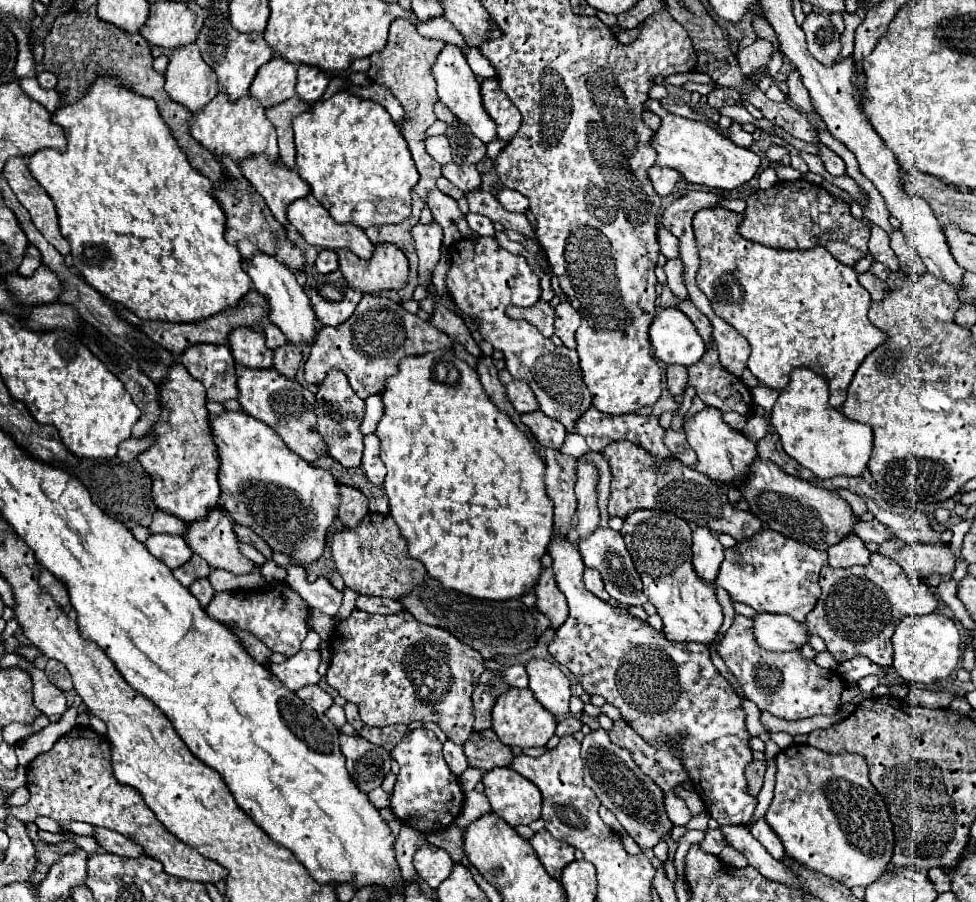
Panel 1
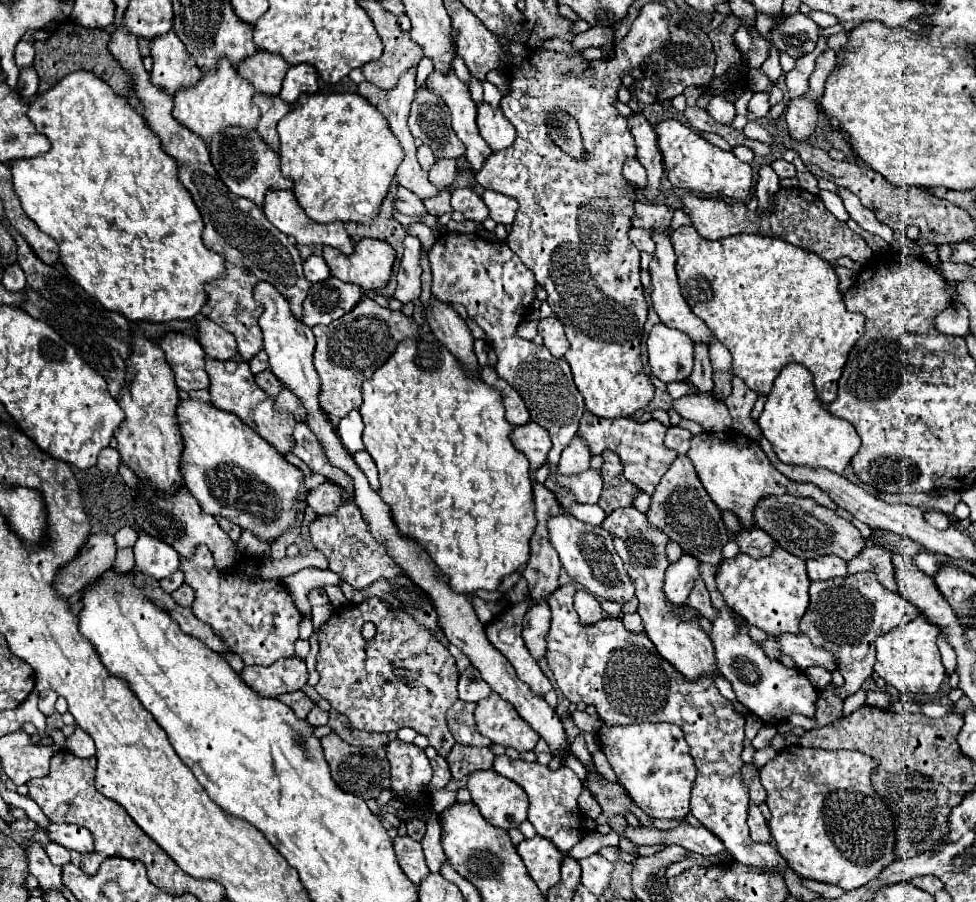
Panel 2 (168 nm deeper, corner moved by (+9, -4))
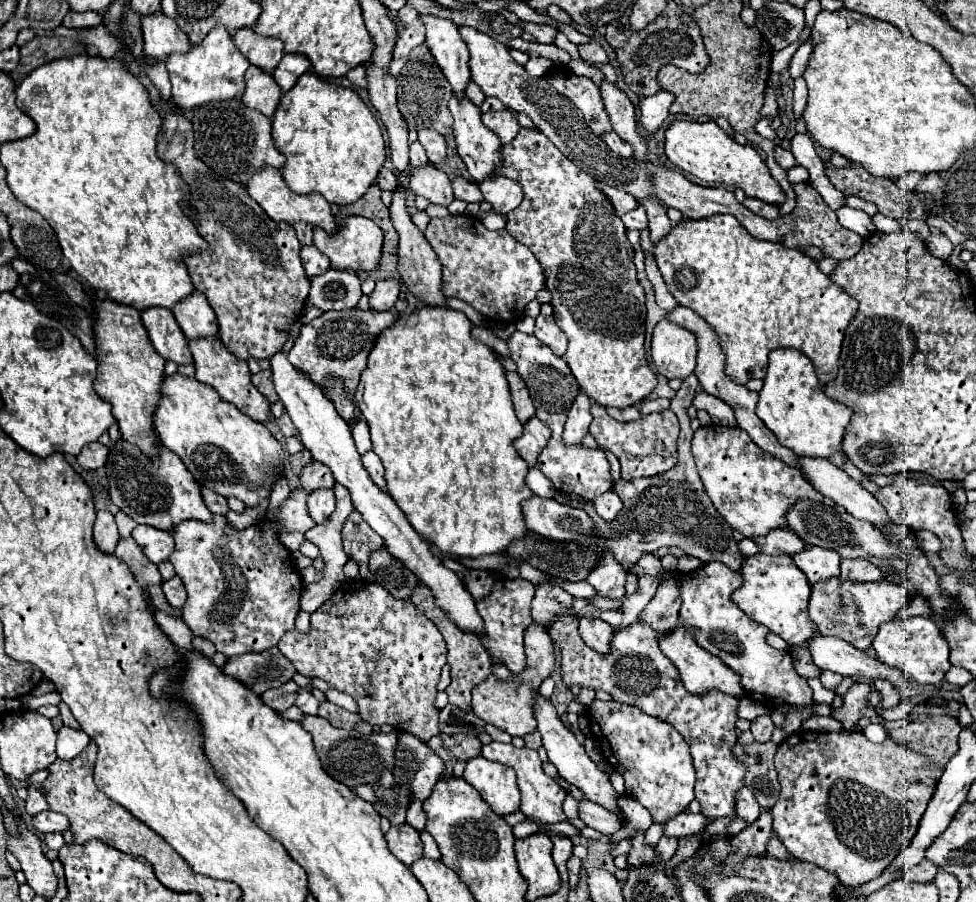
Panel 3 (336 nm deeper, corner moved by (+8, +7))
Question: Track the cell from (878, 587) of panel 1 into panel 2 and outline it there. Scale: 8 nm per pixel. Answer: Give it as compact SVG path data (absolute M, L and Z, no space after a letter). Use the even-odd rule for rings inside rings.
M869 571L811 583L809 593L811 603L801 619L799 629L811 639L813 645L825 647L835 655L841 675L845 677L845 685L836 689L842 699L857 693L863 681L871 677L875 663L875 639L921 615L917 607L913 607L913 603L909 603L901 593L881 587L877 577Z

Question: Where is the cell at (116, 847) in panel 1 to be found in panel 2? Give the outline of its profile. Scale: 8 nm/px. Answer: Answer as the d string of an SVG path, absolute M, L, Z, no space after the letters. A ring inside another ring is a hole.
M51 823L45 829L47 837L53 843L63 845L69 851L77 851L81 855L87 855L93 851L93 837L85 827L79 825L61 825L61 823Z

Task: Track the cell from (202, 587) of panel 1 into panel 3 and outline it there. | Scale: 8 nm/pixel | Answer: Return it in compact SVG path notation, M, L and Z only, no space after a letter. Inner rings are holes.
M174 576L168 582L164 582L162 590L164 590L166 600L170 602L170 606L174 606L174 608L182 608L184 606L184 602L186 602L186 588L184 588L184 582L178 576Z

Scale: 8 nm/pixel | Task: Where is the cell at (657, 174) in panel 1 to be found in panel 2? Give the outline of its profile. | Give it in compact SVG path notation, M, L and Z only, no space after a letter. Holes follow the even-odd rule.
M629 159L629 161L623 163L623 177L627 181L637 183L639 187L645 187L645 183L647 183L647 173L637 159Z

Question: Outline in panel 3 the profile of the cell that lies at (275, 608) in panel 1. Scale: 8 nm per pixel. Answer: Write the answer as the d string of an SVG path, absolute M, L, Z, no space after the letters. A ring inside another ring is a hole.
M296 488L290 492L288 500L278 510L276 514L278 522L264 520L242 532L234 530L226 522L226 518L218 514L214 514L214 522L210 524L200 522L200 520L186 520L178 524L178 528L174 530L172 536L176 542L176 548L170 556L170 562L174 564L176 574L184 580L184 586L188 592L188 600L182 606L182 618L194 634L212 640L218 652L226 656L264 652L276 646L286 632L294 630L294 620L300 612L302 578L298 570L294 568L290 552L278 542L278 532L280 530L306 532L308 528L316 526L308 514L306 500L308 500L308 494L302 488Z

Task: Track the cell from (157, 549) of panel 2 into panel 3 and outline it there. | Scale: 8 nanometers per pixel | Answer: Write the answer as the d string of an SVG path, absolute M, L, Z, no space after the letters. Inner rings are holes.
M136 526L132 532L132 538L142 548L146 558L150 558L154 564L166 562L174 552L174 538L170 532L164 532L152 526Z

